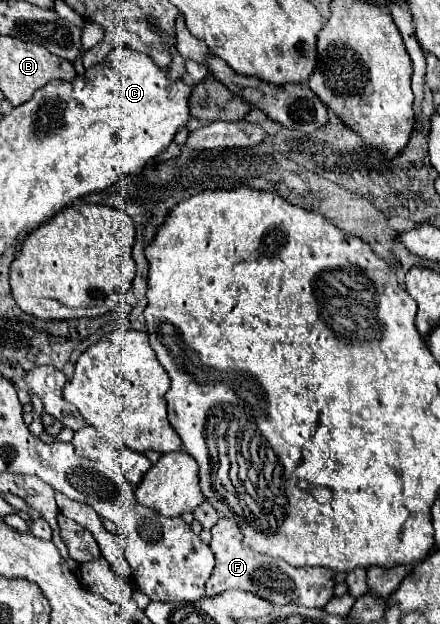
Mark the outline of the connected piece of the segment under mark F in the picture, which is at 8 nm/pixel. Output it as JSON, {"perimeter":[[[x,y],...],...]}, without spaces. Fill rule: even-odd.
{"perimeter":[[[220,519],[212,527],[210,549],[216,557],[216,567],[206,581],[206,595],[214,597],[226,589],[242,589],[268,599],[272,605],[302,603],[302,607],[324,607],[332,599],[334,573],[326,567],[290,567],[282,559],[260,555],[242,543],[238,525],[232,519]]]}

